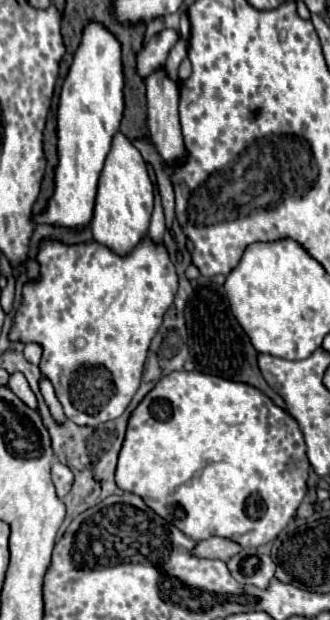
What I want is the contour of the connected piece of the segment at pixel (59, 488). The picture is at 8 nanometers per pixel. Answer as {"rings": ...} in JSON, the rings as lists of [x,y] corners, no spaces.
{"rings":[[[58,460],[52,462],[52,482],[56,486],[56,494],[58,498],[64,498],[70,488],[72,488],[72,482],[74,482],[74,476],[72,476],[72,470],[64,464],[60,464]]]}

